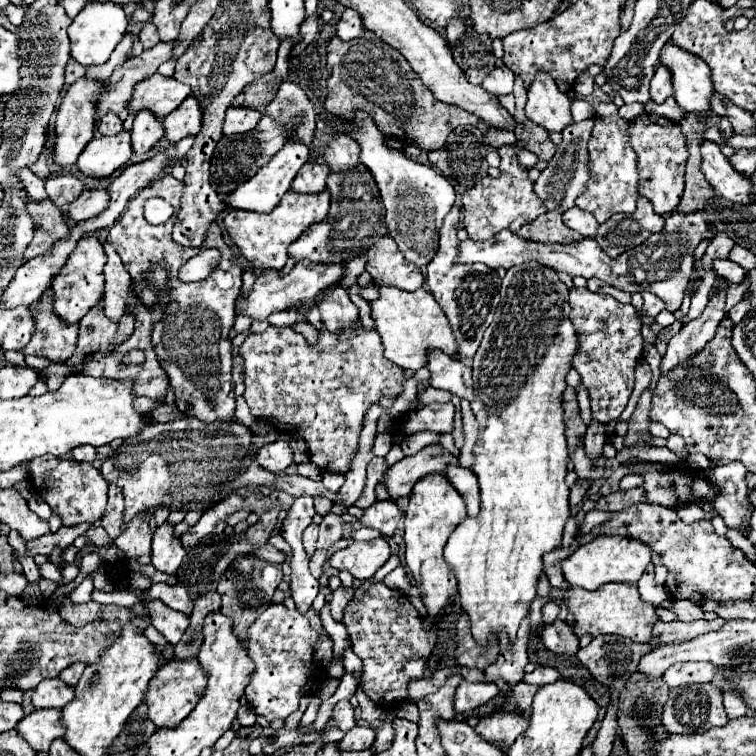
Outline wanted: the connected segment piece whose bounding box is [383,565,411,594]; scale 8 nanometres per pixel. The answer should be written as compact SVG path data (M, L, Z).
M397 567L397 569L393 569L385 579L383 579L383 583L387 583L391 589L395 589L397 591L401 591L401 593L406 594L407 589L409 589L409 579L407 579L407 571L405 571L405 567Z

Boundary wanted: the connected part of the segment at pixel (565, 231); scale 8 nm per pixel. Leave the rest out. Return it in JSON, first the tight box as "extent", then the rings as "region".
{"extent":[519,211,583,245],"region":[[[547,211],[545,215],[539,215],[533,223],[523,225],[519,235],[537,243],[563,243],[563,245],[571,245],[583,239],[581,233],[575,233],[563,223],[559,211]]]}

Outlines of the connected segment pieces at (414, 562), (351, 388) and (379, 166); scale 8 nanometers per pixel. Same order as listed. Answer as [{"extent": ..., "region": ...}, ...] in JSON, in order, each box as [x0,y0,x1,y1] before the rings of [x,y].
[{"extent":[405,475,467,625],"region":[[[443,475],[423,477],[415,485],[405,511],[405,565],[417,583],[431,625],[439,625],[449,597],[457,593],[457,579],[443,557],[443,549],[463,517],[467,517],[465,503]]]},{"extent":[241,323,407,471],"region":[[[361,323],[339,333],[331,333],[323,327],[319,329],[317,345],[309,345],[305,337],[291,327],[269,325],[263,333],[251,333],[243,341],[241,357],[245,359],[243,379],[247,387],[243,397],[251,409],[251,415],[257,419],[267,419],[285,433],[299,435],[299,439],[303,439],[309,447],[311,461],[323,471],[349,471],[369,407],[375,405],[381,397],[397,397],[403,391],[403,383],[407,381],[403,369],[385,359],[379,333],[375,329],[365,329]]]},{"extent":[325,109,455,267],"region":[[[355,109],[353,117],[339,117],[339,115],[325,115],[327,121],[335,121],[335,123],[347,123],[347,135],[351,135],[351,139],[355,139],[361,147],[361,163],[371,171],[381,199],[385,203],[385,223],[389,229],[389,235],[397,241],[399,251],[405,255],[407,261],[425,267],[435,249],[437,249],[437,235],[439,235],[439,225],[443,221],[443,217],[449,213],[449,209],[455,203],[455,189],[453,185],[441,175],[437,173],[433,167],[421,165],[413,159],[409,159],[403,151],[391,149],[385,145],[383,141],[383,133],[377,129],[375,121],[365,113]]]}]

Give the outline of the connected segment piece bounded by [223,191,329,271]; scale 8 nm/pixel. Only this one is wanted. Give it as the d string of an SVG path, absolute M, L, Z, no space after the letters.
M287 191L281 203L273 209L273 213L255 213L255 211L239 211L233 209L223 219L223 229L231 237L231 241L239 247L241 255L251 263L255 271L267 269L283 269L287 261L287 247L313 223L319 223L327 217L329 211L329 193L323 191L319 195L297 195Z

